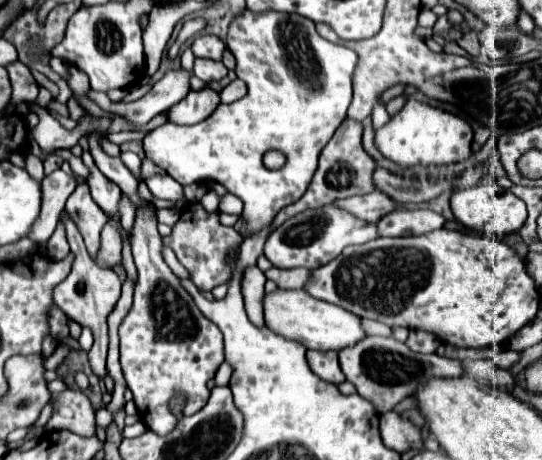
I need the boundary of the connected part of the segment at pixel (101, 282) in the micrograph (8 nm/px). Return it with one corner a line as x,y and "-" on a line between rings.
62,213
62,223
66,229
66,239
70,245
70,251
76,255
74,263
72,263
72,271
66,277
66,281
62,281
56,289
54,289
54,303
66,313
66,317
70,317
72,321
80,323
82,327
88,327
94,335
94,345
88,351
88,361
92,365
92,371
98,377
106,375
106,351
108,351
108,315
114,311
116,301
120,299
120,279
112,269
102,269
96,263
92,263
92,259
86,253
84,241
80,231
76,229
76,223
70,219
68,213

